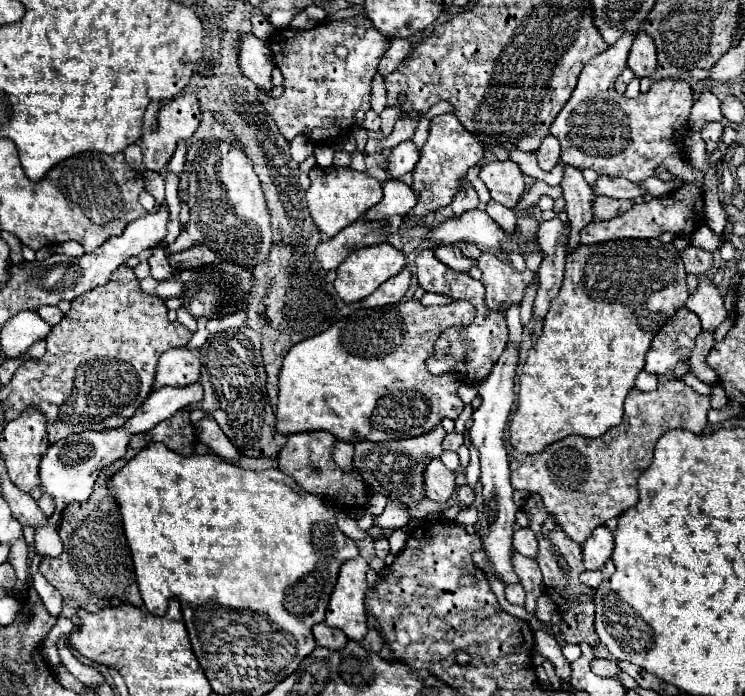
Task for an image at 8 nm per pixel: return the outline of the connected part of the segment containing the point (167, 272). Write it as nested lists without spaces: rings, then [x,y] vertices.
[[[156,248],[154,254],[148,258],[148,264],[150,264],[150,272],[152,272],[152,278],[156,280],[168,280],[172,276],[172,268],[166,260],[166,252],[162,248]]]

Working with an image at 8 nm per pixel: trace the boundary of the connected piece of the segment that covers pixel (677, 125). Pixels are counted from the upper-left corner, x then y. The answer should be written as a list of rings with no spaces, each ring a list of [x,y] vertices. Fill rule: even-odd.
[[[624,32],[624,36],[620,36],[620,40],[616,40],[616,44],[612,44],[604,52],[596,54],[584,66],[584,70],[578,78],[578,86],[574,88],[570,100],[566,102],[566,106],[560,110],[560,114],[556,116],[556,120],[550,126],[550,134],[556,136],[562,144],[562,162],[572,164],[580,170],[592,168],[600,176],[602,174],[620,176],[620,178],[626,178],[632,182],[654,176],[654,168],[658,164],[664,164],[674,176],[680,176],[684,182],[694,182],[696,186],[702,188],[704,174],[688,164],[684,150],[682,150],[682,140],[688,134],[688,114],[694,104],[694,94],[692,94],[688,82],[684,82],[684,80],[656,80],[656,82],[652,82],[652,86],[646,94],[640,94],[634,100],[630,100],[614,90],[616,78],[627,67],[632,40],[634,40],[634,34]]]

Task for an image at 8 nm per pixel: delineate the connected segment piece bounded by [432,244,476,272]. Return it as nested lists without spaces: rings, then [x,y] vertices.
[[[450,244],[450,246],[434,246],[432,248],[436,258],[440,262],[444,262],[448,268],[452,270],[458,270],[458,272],[468,272],[472,266],[476,266],[476,260],[468,258],[462,254],[462,250],[456,246],[456,244]]]

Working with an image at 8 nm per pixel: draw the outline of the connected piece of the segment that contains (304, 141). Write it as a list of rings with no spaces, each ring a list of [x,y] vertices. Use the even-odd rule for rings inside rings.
[[[298,134],[292,142],[290,142],[290,152],[292,152],[292,158],[296,162],[302,162],[306,160],[312,152],[314,152],[314,144],[304,136],[304,134]]]

